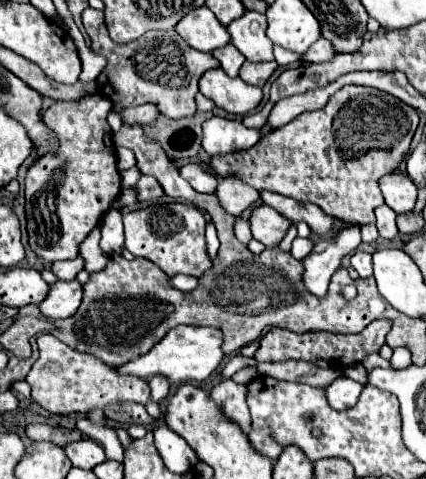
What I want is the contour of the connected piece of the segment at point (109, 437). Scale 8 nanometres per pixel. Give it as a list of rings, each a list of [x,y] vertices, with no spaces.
[[[81,417],[77,421],[77,429],[83,433],[83,435],[89,435],[91,439],[95,439],[107,453],[107,459],[113,459],[113,461],[123,461],[123,447],[121,447],[121,441],[117,437],[117,431],[111,429],[111,427],[103,427],[103,425],[97,425],[93,421],[89,421],[87,417]]]

